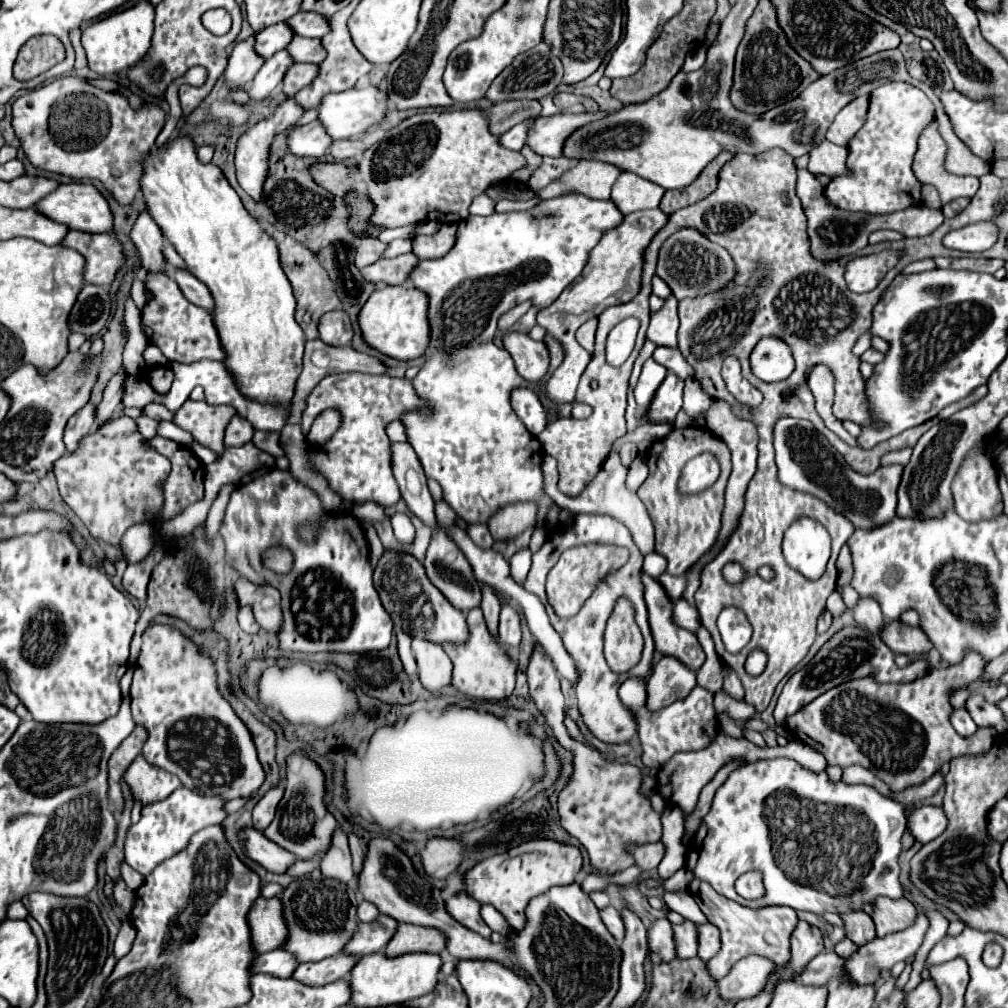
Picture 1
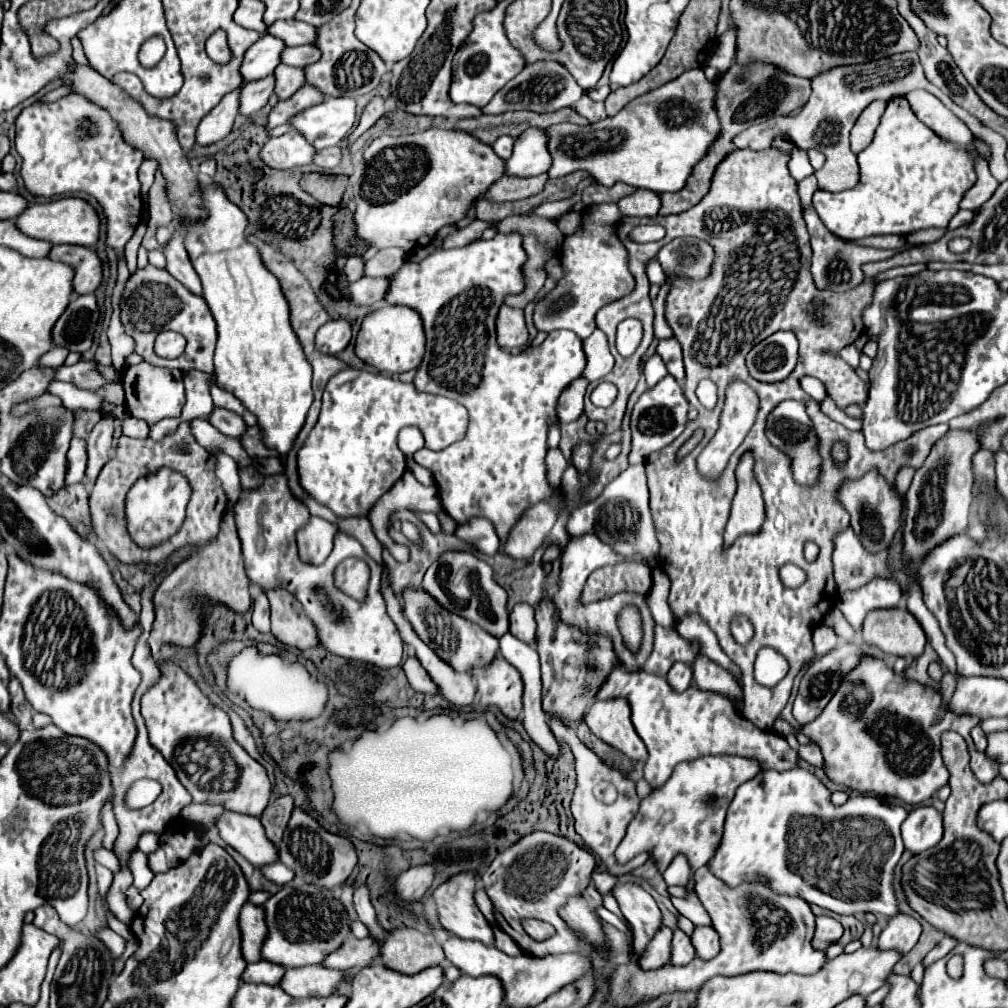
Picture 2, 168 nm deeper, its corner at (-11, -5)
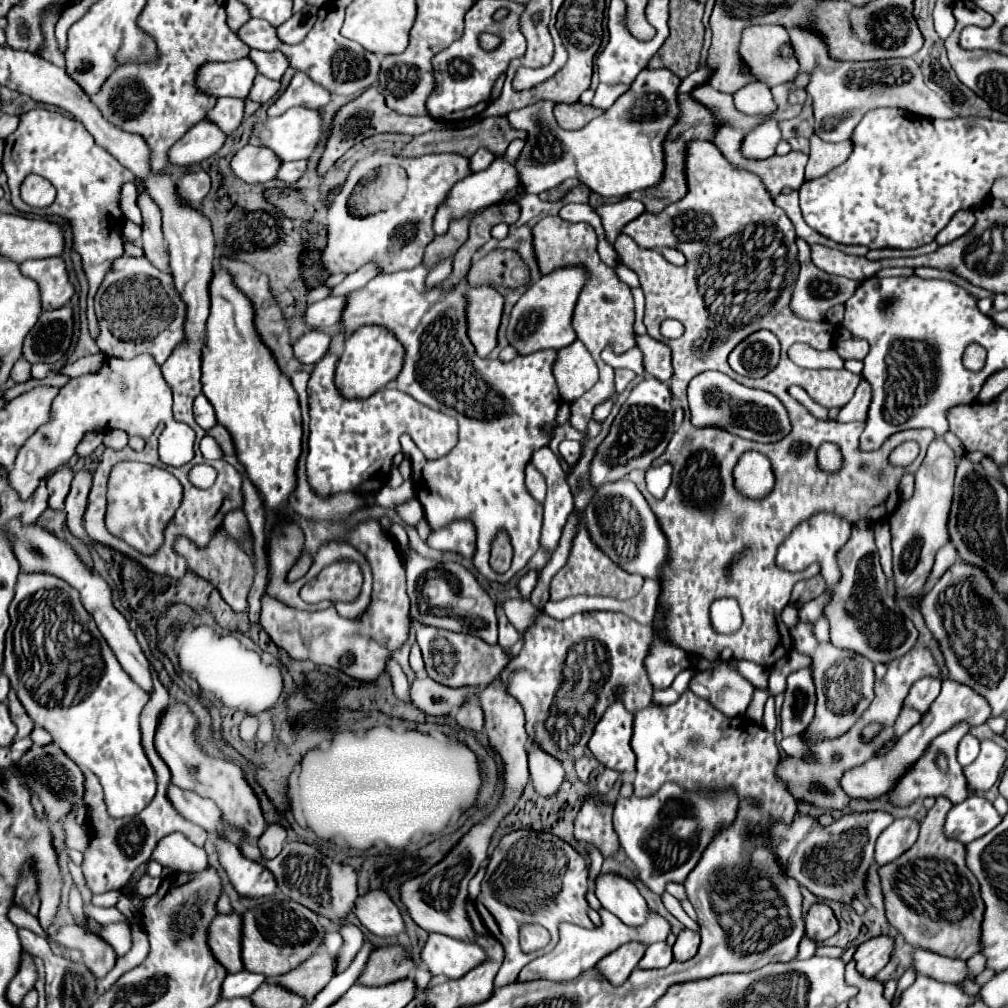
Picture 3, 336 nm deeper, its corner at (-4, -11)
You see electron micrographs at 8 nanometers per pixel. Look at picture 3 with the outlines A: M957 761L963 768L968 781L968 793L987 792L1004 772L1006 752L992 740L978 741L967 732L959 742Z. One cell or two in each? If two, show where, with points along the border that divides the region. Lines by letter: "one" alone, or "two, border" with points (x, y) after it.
A: two, border (980, 742), (978, 755), (964, 768)

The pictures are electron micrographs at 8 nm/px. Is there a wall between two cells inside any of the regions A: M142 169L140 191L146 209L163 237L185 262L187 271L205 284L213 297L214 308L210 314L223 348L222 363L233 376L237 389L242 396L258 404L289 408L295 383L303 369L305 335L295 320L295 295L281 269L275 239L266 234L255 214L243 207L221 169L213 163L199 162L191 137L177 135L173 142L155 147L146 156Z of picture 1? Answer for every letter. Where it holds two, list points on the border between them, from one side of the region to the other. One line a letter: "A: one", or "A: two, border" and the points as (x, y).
A: one

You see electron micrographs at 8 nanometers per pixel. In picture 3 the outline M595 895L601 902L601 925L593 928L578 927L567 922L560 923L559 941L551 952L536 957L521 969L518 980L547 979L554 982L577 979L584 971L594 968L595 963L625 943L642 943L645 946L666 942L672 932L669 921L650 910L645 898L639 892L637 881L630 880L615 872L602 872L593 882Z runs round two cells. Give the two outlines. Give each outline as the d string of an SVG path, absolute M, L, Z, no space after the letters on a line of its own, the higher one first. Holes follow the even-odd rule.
M602 872L593 886L602 908L619 917L625 925L638 927L645 923L650 909L639 892L637 881L615 872Z
M604 908L600 909L600 916L602 919L601 925L593 928L578 927L578 925L567 922L560 923L557 946L551 952L536 957L536 959L527 963L521 969L518 980L521 982L541 979L554 982L571 981L572 979L577 979L584 971L594 968L595 963L600 961L603 956L615 951L615 949L625 945L625 943L637 942L649 946L656 942L666 942L667 937L672 932L669 921L653 910L650 910L645 923L638 927L625 925L619 917L616 917L616 915Z

